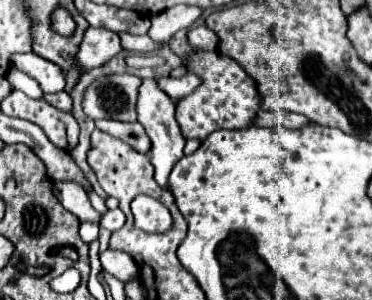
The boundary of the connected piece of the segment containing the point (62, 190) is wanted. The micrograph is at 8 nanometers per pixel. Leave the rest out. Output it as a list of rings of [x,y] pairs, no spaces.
[[[51,180],[51,184],[53,184],[53,192],[63,202],[63,206],[71,214],[75,214],[81,222],[83,220],[89,220],[89,222],[99,222],[101,220],[101,214],[97,210],[93,210],[89,198],[85,198],[85,190],[79,184],[57,182],[57,180]]]

